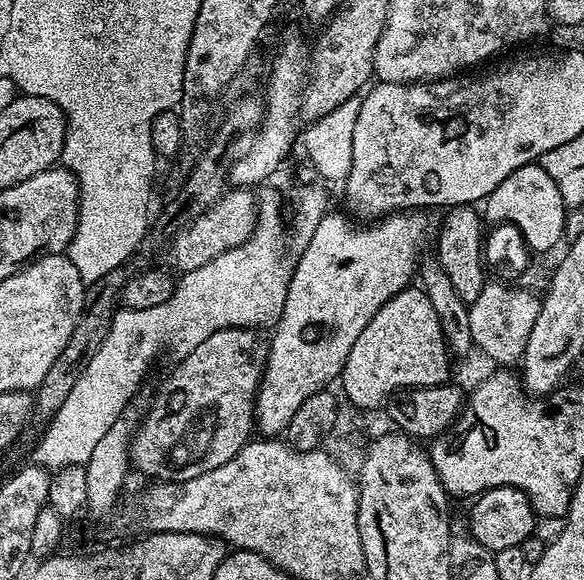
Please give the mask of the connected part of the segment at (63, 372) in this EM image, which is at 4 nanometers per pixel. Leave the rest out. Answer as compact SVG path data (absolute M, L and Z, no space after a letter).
M122 267L109 271L107 275L101 276L101 279L86 286L84 306L81 307L80 317L73 327L73 333L65 344L65 349L54 360L52 367L45 374L44 381L37 388L37 413L40 418L54 417L61 403L65 403L69 391L73 391L73 383L81 379L81 371L89 367L89 359L93 359L97 347L105 343L105 335L109 335L111 330L113 315L120 304L120 293L125 287L128 276L128 270Z

